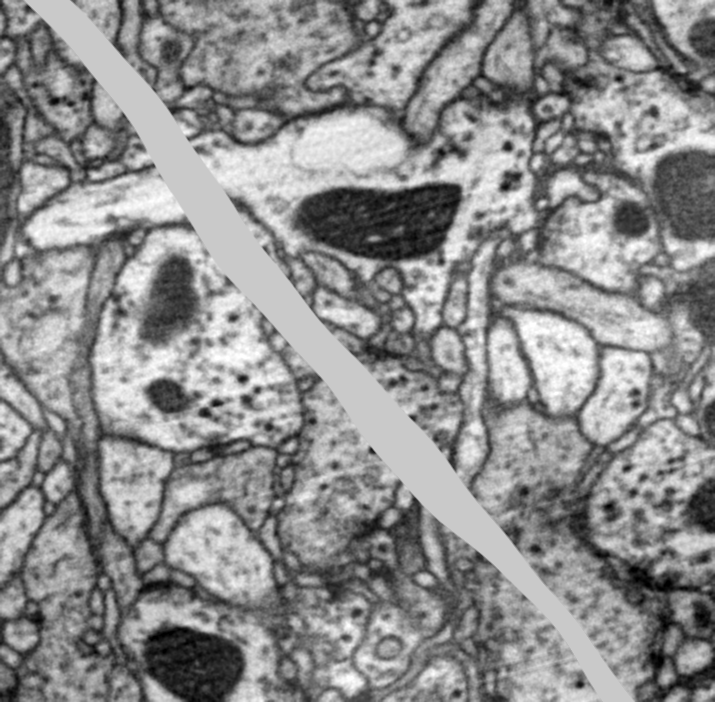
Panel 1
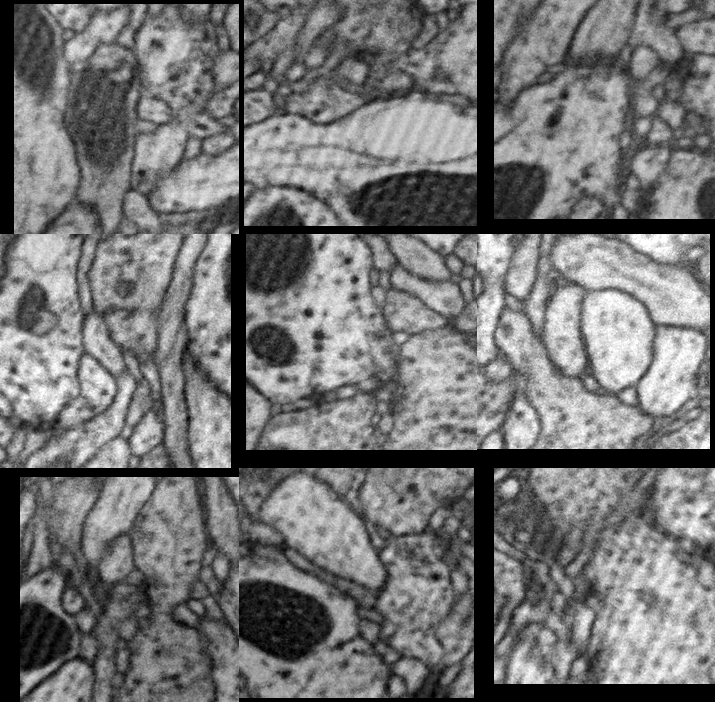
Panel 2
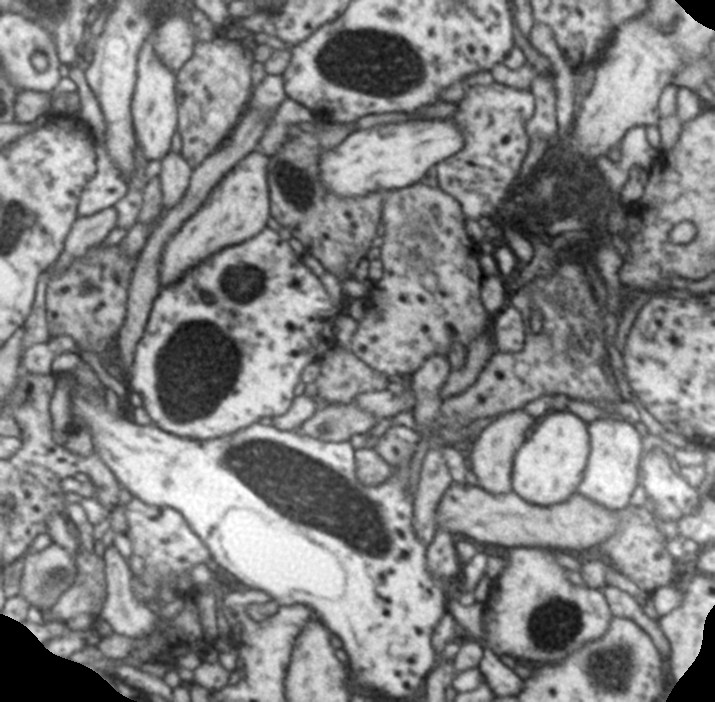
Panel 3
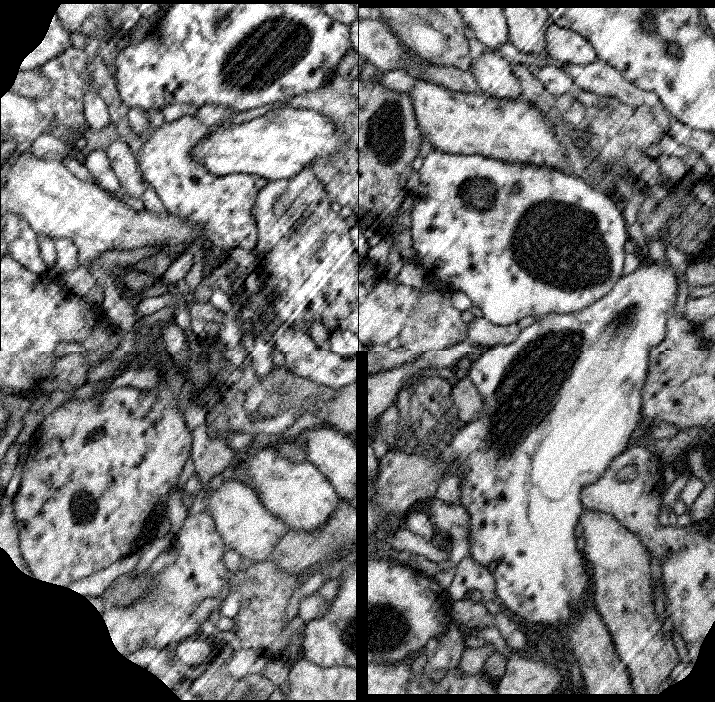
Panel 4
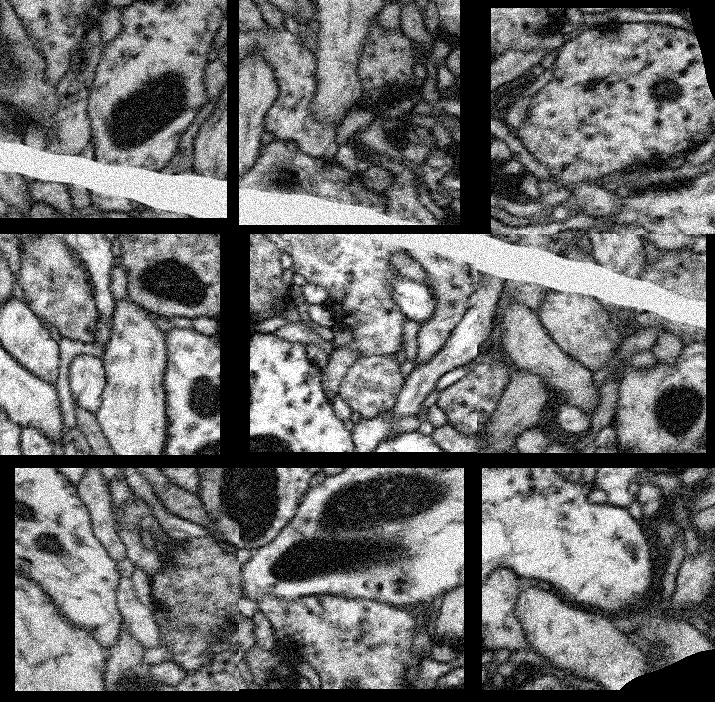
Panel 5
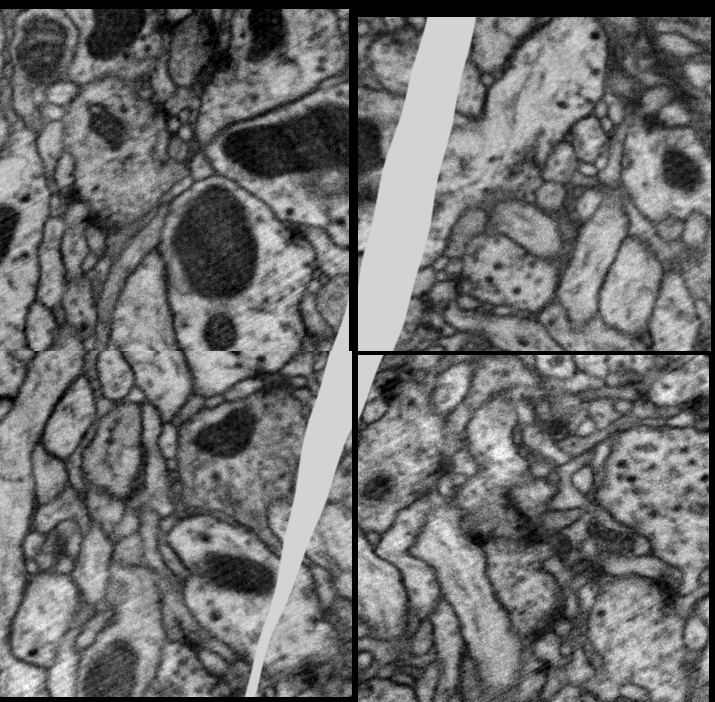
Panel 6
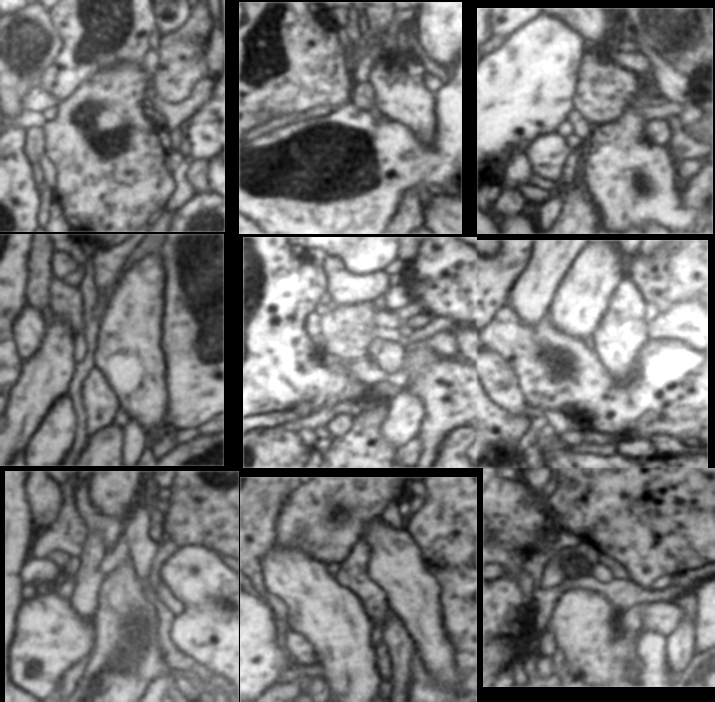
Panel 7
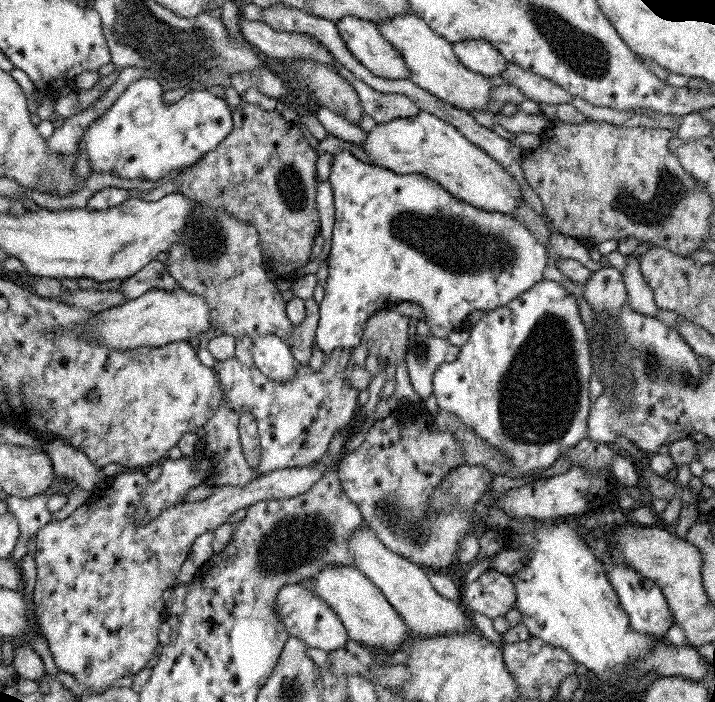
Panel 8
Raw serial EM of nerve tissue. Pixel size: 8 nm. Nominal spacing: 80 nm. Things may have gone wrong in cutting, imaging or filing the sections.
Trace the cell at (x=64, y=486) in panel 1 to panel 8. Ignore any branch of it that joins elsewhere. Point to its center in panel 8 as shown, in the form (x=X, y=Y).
(x=382, y=107)

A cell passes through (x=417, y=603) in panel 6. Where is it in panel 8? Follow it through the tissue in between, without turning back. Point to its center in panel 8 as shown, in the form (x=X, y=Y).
(x=155, y=275)

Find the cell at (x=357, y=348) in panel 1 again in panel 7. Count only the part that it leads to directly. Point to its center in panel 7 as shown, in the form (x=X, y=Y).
(x=348, y=331)

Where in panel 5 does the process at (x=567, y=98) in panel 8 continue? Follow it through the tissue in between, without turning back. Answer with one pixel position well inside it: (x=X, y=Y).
(x=94, y=490)

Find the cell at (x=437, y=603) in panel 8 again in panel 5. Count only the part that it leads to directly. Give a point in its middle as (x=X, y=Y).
(x=529, y=346)

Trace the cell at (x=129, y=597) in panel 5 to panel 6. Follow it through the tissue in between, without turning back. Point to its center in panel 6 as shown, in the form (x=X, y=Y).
(x=50, y=144)

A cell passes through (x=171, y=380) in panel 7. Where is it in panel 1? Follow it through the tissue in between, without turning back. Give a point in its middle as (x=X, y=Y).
(x=181, y=361)

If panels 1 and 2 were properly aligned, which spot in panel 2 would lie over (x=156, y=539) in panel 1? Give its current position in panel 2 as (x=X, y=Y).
(x=246, y=497)

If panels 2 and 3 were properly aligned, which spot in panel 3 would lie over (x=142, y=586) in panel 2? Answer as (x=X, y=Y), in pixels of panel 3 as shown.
(x=216, y=28)

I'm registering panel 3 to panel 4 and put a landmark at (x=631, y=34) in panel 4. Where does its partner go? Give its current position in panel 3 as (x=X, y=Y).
(x=33, y=215)

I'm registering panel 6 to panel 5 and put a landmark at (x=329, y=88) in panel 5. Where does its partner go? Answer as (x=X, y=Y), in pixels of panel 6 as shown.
(x=454, y=563)

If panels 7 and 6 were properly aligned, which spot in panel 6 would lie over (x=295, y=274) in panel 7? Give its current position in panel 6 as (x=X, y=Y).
(x=282, y=252)

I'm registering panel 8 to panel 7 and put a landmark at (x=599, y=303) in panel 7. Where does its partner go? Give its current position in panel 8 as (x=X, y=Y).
(x=331, y=604)

